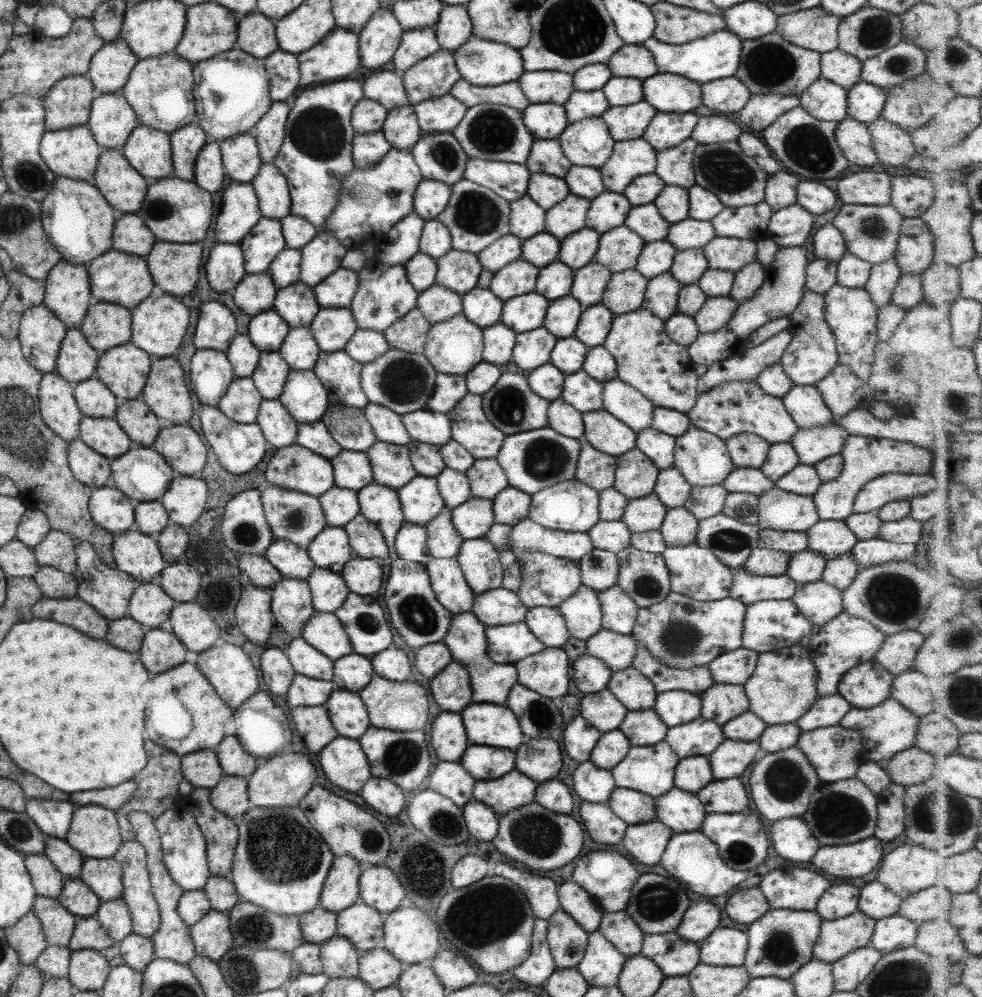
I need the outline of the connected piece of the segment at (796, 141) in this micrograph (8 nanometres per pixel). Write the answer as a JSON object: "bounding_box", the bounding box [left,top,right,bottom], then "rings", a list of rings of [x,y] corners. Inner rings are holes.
{"bounding_box":[761,106,849,182],"rings":[[[796,106],[779,115],[775,122],[764,128],[761,138],[774,158],[781,165],[789,168],[793,174],[805,180],[821,182],[827,178],[839,177],[837,174],[845,170],[849,164],[835,142],[834,132],[837,124],[838,122],[835,121],[820,121],[813,118],[805,109]]]}

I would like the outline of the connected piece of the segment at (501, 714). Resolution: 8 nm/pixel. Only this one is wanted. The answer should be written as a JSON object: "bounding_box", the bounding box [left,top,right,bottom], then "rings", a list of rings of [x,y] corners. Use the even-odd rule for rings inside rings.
{"bounding_box":[461,703,523,750],"rings":[[[470,703],[461,711],[469,745],[517,750],[523,742],[517,718],[507,708],[488,703]]]}

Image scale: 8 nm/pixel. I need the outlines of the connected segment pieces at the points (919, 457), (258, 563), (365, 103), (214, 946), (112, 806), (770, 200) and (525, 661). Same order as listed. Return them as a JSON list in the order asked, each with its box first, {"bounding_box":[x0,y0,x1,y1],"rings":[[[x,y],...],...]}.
[{"bounding_box":[812,435,933,521],"rings":[[[849,435],[843,444],[840,456],[843,468],[839,476],[831,481],[823,482],[812,497],[818,520],[821,521],[844,521],[852,513],[855,496],[867,482],[877,476],[891,472],[925,474],[933,471],[930,467],[932,455],[927,450],[912,446],[907,442],[883,438]]]},{"bounding_box":[238,554,281,592],"rings":[[[241,554],[238,556],[239,570],[253,586],[269,592],[272,586],[281,579],[277,569],[273,568],[263,555]]]},{"bounding_box":[350,98,387,134],"rings":[[[361,98],[351,109],[350,125],[359,134],[380,131],[383,121],[387,117],[387,111],[379,103],[367,98]]]},{"bounding_box":[188,909,233,962],"rings":[[[210,909],[188,928],[194,954],[217,962],[233,946],[233,938],[228,927],[225,912]]]},{"bounding_box":[71,781,135,810],"rings":[[[135,781],[123,782],[113,788],[103,788],[103,790],[87,790],[79,794],[71,794],[71,804],[76,806],[97,805],[109,810],[117,810],[123,802],[129,800],[129,796],[135,790]]]},{"bounding_box":[763,170,797,212],"rings":[[[782,170],[770,174],[766,180],[763,201],[771,207],[773,212],[785,206],[791,206],[796,203],[797,184],[797,178],[789,176]]]},{"bounding_box":[513,647,569,698],"rings":[[[545,647],[514,662],[513,666],[517,682],[544,698],[563,696],[569,688],[569,660],[563,649]]]}]

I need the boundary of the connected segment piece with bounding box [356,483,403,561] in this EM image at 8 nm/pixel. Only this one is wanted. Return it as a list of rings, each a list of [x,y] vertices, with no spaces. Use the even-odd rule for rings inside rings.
[[[371,483],[359,490],[356,498],[359,514],[380,530],[388,548],[388,561],[397,560],[394,540],[402,525],[403,514],[395,490]]]

